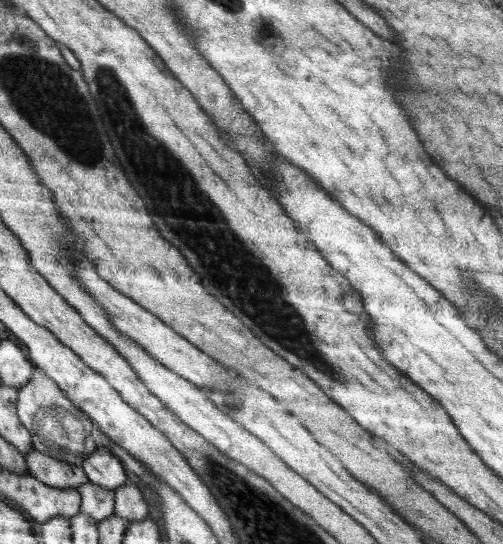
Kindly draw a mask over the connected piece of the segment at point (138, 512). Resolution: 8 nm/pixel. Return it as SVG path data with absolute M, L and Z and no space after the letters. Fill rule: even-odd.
M129 479L122 487L115 489L114 514L128 522L142 522L148 518L148 505L140 489Z

